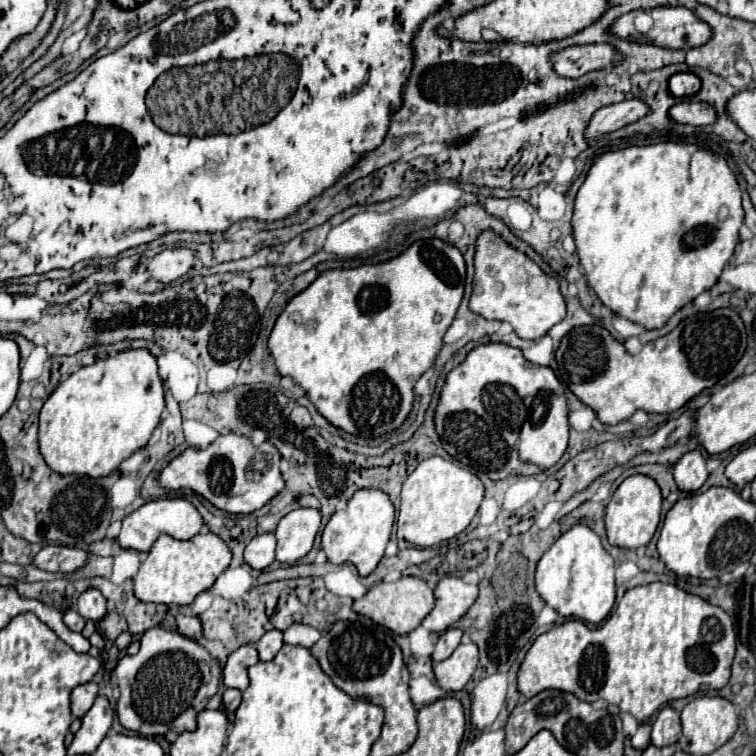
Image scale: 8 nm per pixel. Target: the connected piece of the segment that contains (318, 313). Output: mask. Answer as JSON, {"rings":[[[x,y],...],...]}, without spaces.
{"rings":[[[428,238],[428,240],[416,240],[414,244],[410,244],[400,256],[390,258],[382,264],[362,264],[358,268],[336,268],[336,270],[324,270],[308,288],[304,288],[300,294],[296,294],[286,308],[280,312],[280,316],[276,318],[276,324],[270,332],[268,338],[268,350],[276,360],[276,368],[282,376],[290,374],[294,378],[294,382],[298,386],[304,388],[304,392],[308,394],[308,398],[314,402],[314,406],[318,408],[318,412],[330,420],[334,426],[342,428],[348,434],[354,436],[380,436],[386,432],[396,430],[404,418],[408,416],[412,402],[414,402],[414,392],[412,386],[414,382],[434,364],[436,354],[442,346],[442,338],[448,330],[448,326],[454,320],[454,314],[460,306],[460,300],[464,296],[464,276],[466,276],[466,266],[464,266],[464,258],[460,254],[460,250],[440,238]]]}

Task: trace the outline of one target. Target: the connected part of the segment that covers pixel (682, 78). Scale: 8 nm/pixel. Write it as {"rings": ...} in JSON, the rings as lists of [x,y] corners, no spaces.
{"rings":[[[690,72],[674,74],[670,78],[668,90],[676,98],[690,98],[690,96],[694,96],[700,90],[700,78],[696,74],[690,74]]]}

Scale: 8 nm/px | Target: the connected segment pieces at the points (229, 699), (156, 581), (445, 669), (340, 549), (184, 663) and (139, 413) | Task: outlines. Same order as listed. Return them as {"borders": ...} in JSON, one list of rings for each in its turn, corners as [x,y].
{"borders":[[[[228,688],[224,692],[224,706],[226,706],[228,712],[234,712],[240,706],[240,692],[234,690],[234,688]]],[[[200,532],[190,540],[176,540],[172,536],[160,536],[148,552],[134,578],[134,594],[142,602],[154,604],[190,604],[196,594],[208,590],[218,574],[228,568],[232,552],[228,544],[214,532]]],[[[462,642],[454,654],[434,664],[434,674],[444,690],[458,692],[466,686],[478,666],[478,646],[474,642]]],[[[376,488],[356,490],[354,496],[348,500],[346,510],[334,512],[328,524],[324,526],[322,550],[326,552],[332,564],[352,562],[358,568],[360,576],[368,576],[384,556],[384,548],[388,544],[394,518],[396,518],[396,510],[386,492]]],[[[160,626],[146,630],[140,638],[138,654],[118,660],[112,674],[118,680],[118,718],[126,730],[142,736],[158,736],[168,730],[184,732],[196,728],[196,714],[206,708],[206,702],[218,692],[220,664],[198,642],[178,634],[176,630],[164,630]]],[[[128,348],[118,352],[116,356],[100,358],[90,366],[82,366],[78,372],[70,374],[64,382],[58,384],[58,388],[48,396],[40,410],[40,452],[46,464],[58,474],[82,474],[102,478],[114,472],[120,462],[126,460],[134,450],[146,446],[150,434],[160,422],[162,412],[164,390],[156,358],[146,348]]]]}

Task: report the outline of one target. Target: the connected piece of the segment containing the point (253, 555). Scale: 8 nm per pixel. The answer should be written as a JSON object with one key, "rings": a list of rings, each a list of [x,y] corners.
{"rings":[[[272,532],[258,534],[250,540],[250,544],[244,550],[244,560],[254,570],[264,570],[274,562],[274,550],[276,550],[276,538]]]}

